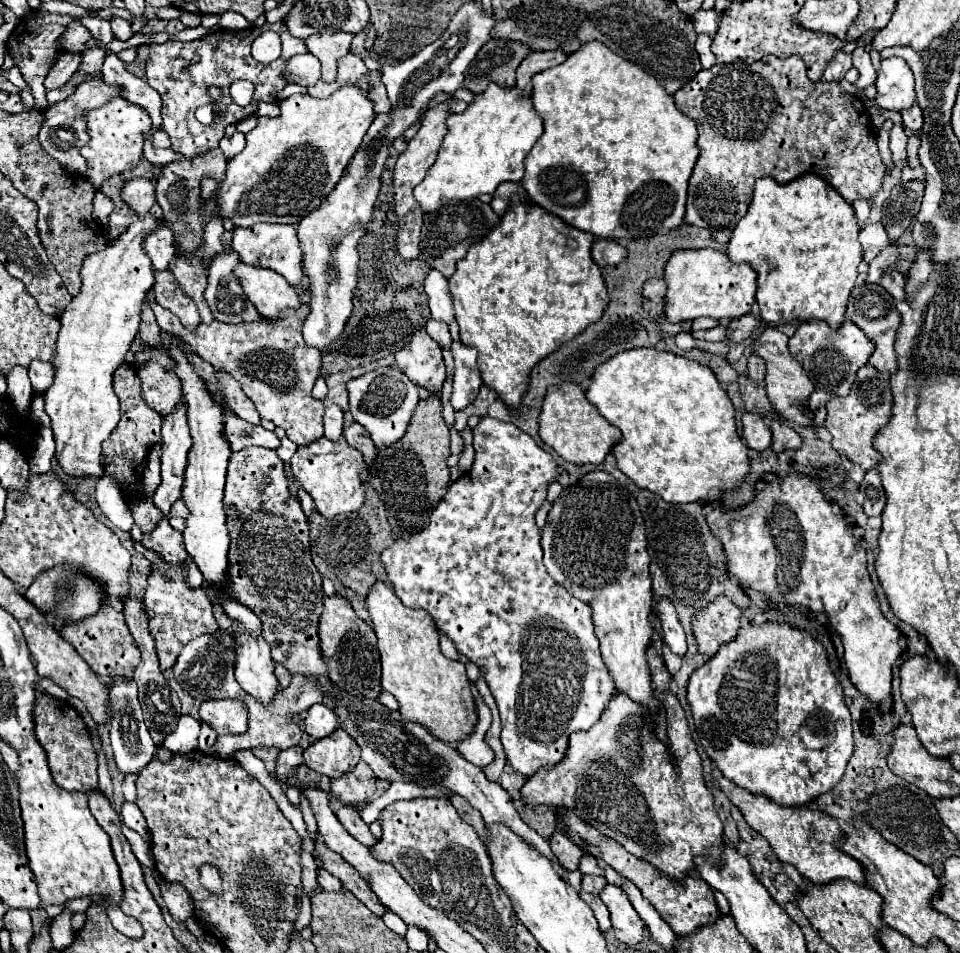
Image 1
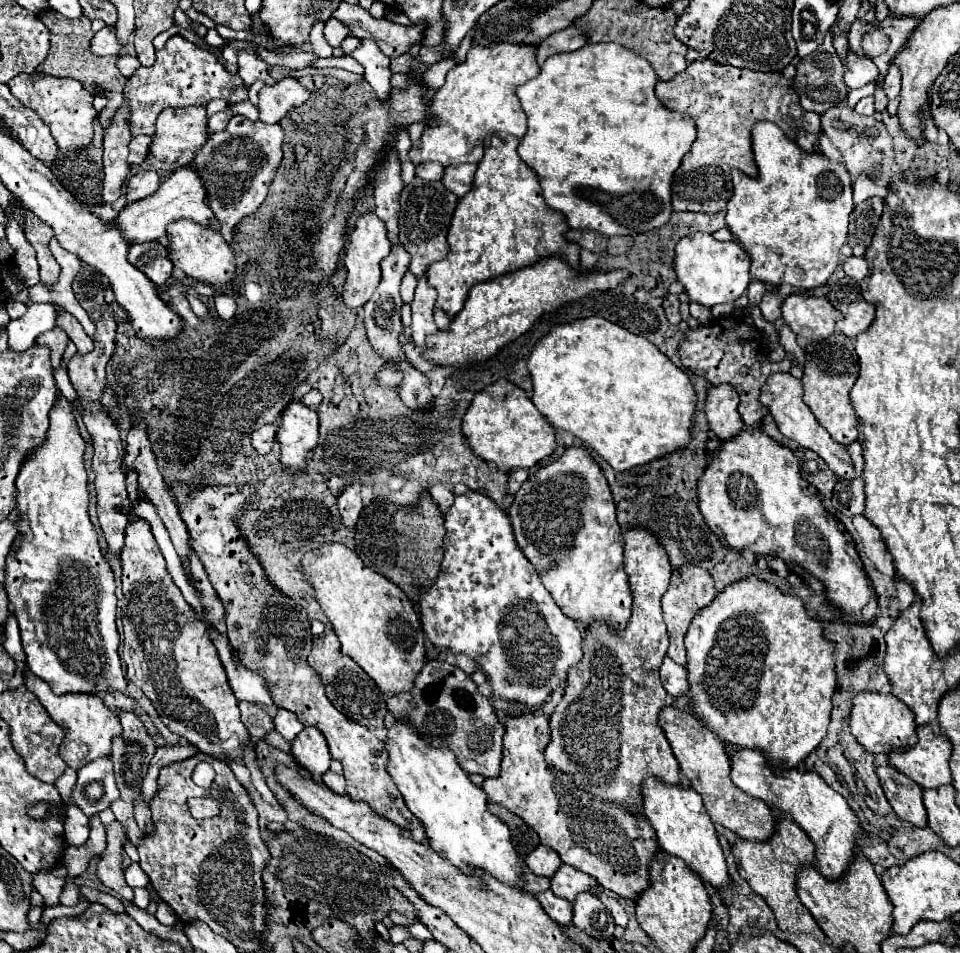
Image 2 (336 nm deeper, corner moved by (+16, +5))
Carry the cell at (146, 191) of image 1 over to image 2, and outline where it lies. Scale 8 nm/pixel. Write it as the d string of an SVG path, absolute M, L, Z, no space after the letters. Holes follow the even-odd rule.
M140 170L134 176L130 176L130 180L126 184L126 198L128 198L128 202L142 200L142 198L154 194L158 186L160 186L158 172L154 172L154 170Z

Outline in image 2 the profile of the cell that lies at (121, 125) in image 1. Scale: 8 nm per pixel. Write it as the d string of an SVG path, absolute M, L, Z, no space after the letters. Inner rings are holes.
M18 74L8 82L10 92L20 100L20 104L32 108L44 122L48 122L52 136L62 152L78 152L88 148L94 136L94 122L98 120L98 112L92 106L92 94L84 90L78 80L72 78L54 78L44 74Z

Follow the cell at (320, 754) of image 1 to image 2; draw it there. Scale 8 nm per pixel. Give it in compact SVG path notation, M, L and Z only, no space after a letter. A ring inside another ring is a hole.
M304 728L294 738L292 756L296 758L296 762L300 760L300 766L304 766L316 780L322 778L322 774L328 770L332 762L328 744L324 742L324 736L316 728Z

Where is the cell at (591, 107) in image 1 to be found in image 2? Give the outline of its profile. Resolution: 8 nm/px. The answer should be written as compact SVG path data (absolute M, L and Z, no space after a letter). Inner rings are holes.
M586 44L568 54L554 54L536 78L518 88L528 116L528 132L520 140L518 154L536 170L546 206L562 212L570 228L596 230L604 236L630 236L660 228L670 220L672 176L694 144L696 128L692 118L668 110L654 96L656 82L648 60L634 52L618 44Z

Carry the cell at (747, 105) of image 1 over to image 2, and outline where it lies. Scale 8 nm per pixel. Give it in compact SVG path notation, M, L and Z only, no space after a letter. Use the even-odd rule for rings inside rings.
M696 60L674 80L658 82L656 98L668 110L690 116L698 132L698 138L674 174L672 208L676 212L722 212L734 190L730 170L738 168L750 178L758 176L752 152L752 126L760 120L776 122L804 152L818 152L818 136L822 134L820 114L804 112L792 78L780 72L756 72L712 60Z

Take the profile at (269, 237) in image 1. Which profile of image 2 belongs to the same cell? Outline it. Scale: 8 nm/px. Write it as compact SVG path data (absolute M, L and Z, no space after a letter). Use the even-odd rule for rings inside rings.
M232 116L228 126L218 134L210 134L202 150L196 154L192 166L196 166L196 170L204 178L204 184L208 188L210 208L214 210L222 226L222 236L228 244L232 244L234 230L240 224L240 220L254 214L258 206L264 202L268 194L268 186L274 180L276 168L282 160L282 148L280 148L282 138L284 138L284 130L280 124L266 124L262 120L252 122L244 116ZM250 134L274 134L274 158L270 156L266 158L258 150L250 150L250 146L256 148L258 144L256 138L250 138Z

